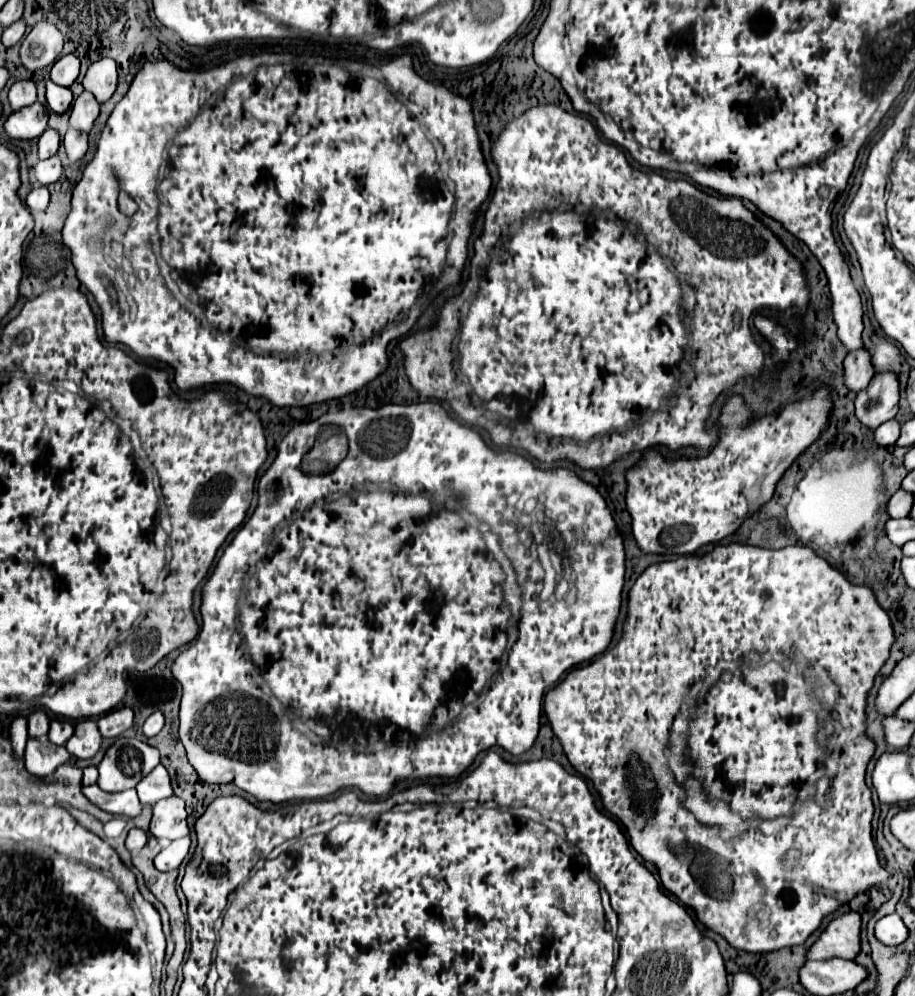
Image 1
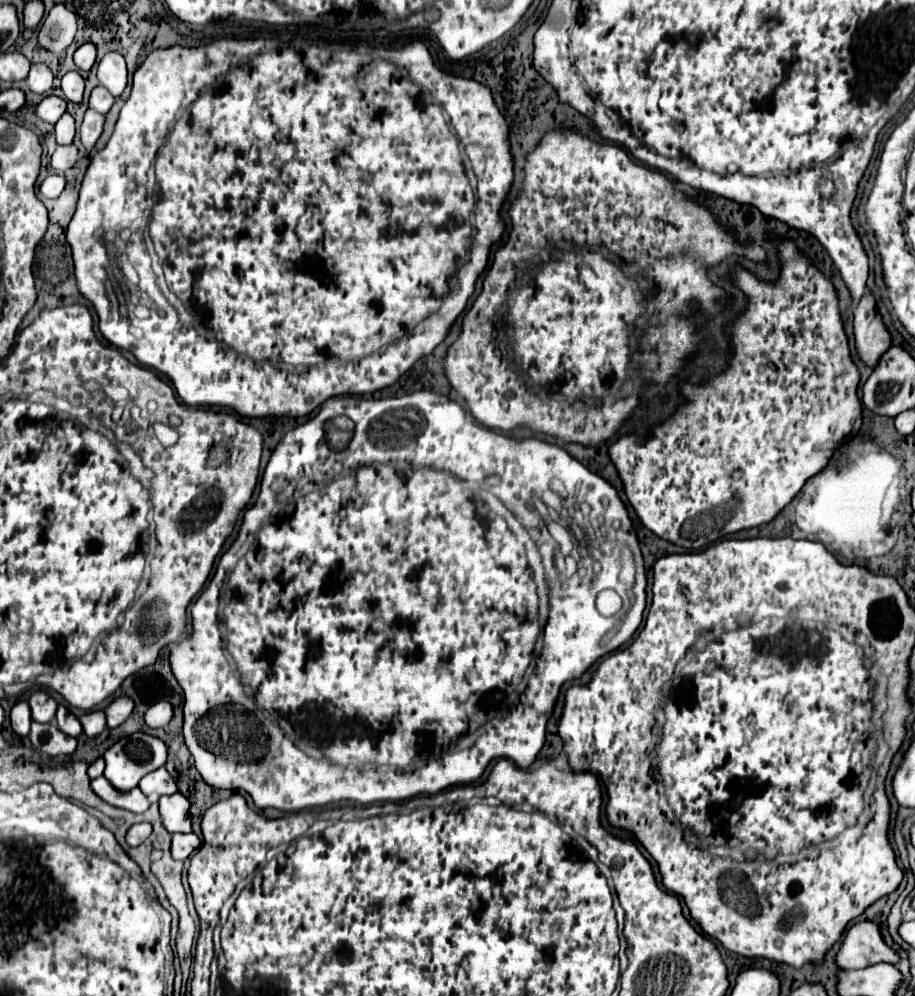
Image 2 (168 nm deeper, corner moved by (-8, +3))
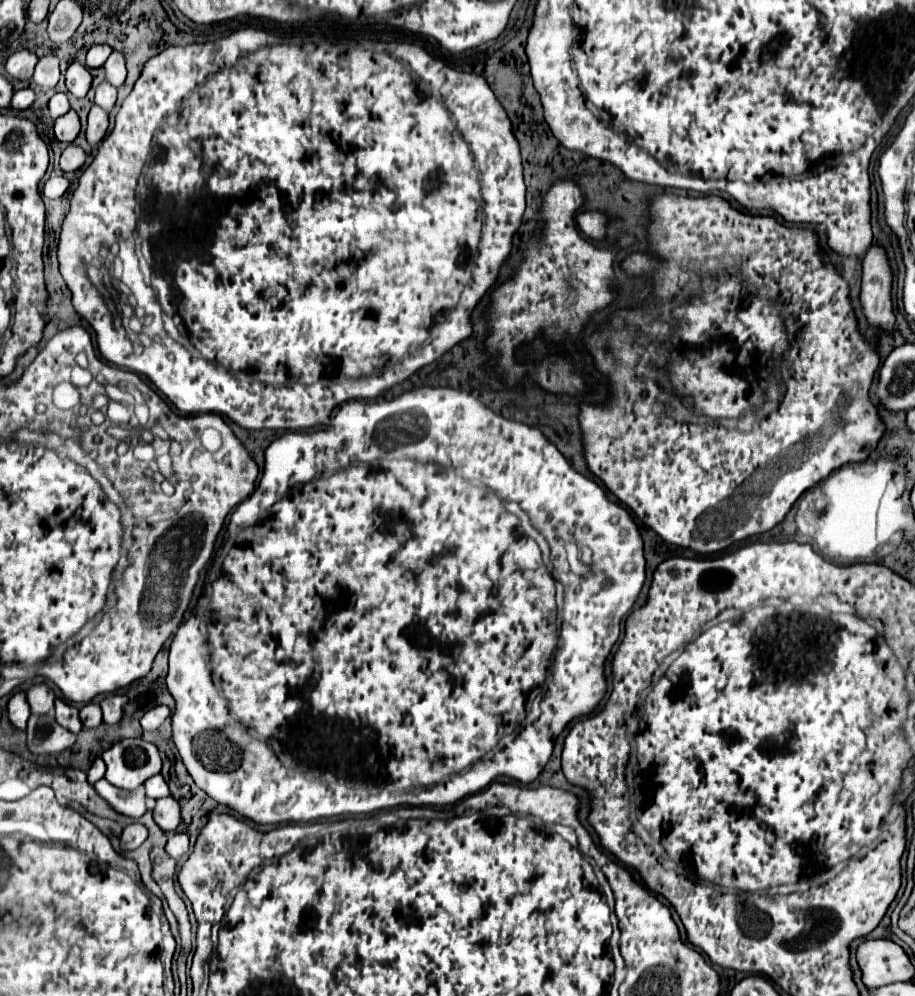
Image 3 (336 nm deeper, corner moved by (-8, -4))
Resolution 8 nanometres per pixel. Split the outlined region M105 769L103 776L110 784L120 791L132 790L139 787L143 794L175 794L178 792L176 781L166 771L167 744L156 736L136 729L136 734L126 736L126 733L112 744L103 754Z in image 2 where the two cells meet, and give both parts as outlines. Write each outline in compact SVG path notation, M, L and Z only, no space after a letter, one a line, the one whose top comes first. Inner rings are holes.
M136 729L136 734L132 734L132 736L122 734L118 741L104 752L103 758L105 760L103 776L109 780L110 784L120 791L132 790L132 788L139 787L140 779L143 776L165 766L167 744L156 736Z
M161 766L152 772L146 774L140 779L139 788L143 794L175 794L178 792L176 781L172 779L169 772L166 771L165 766Z

